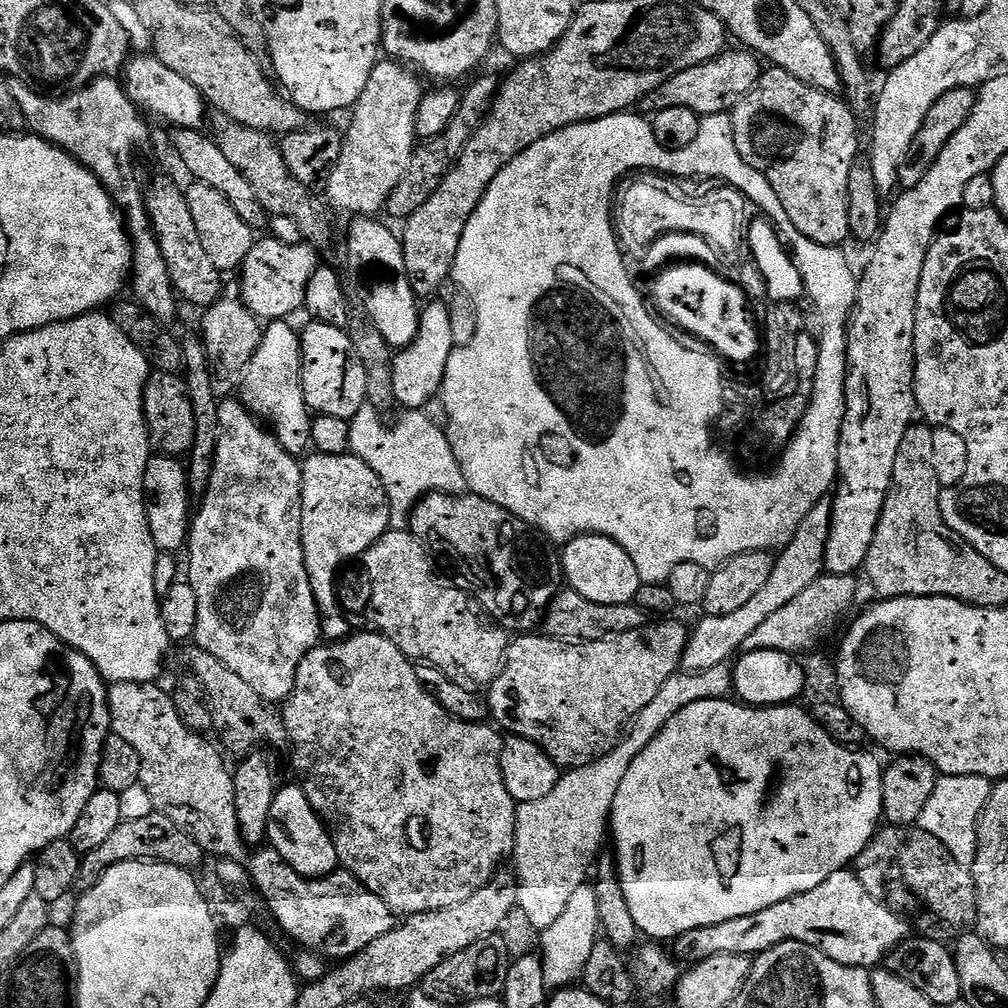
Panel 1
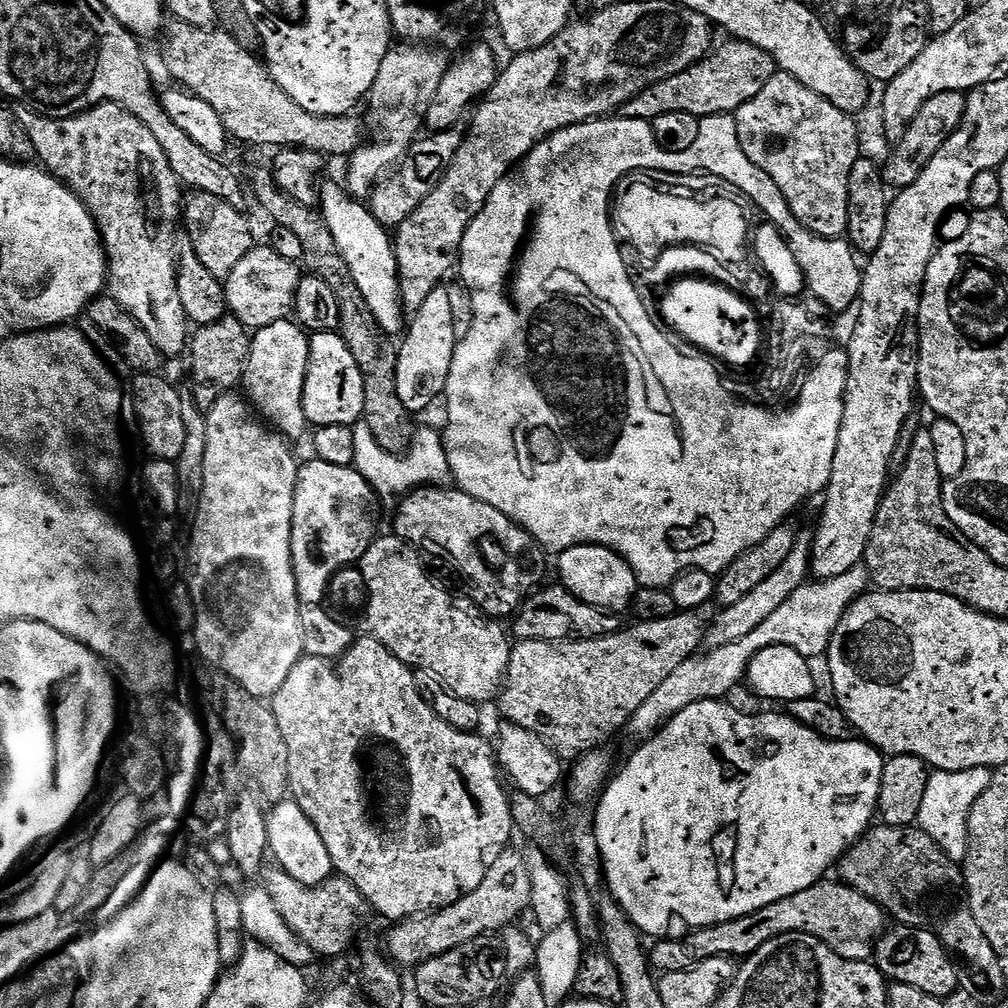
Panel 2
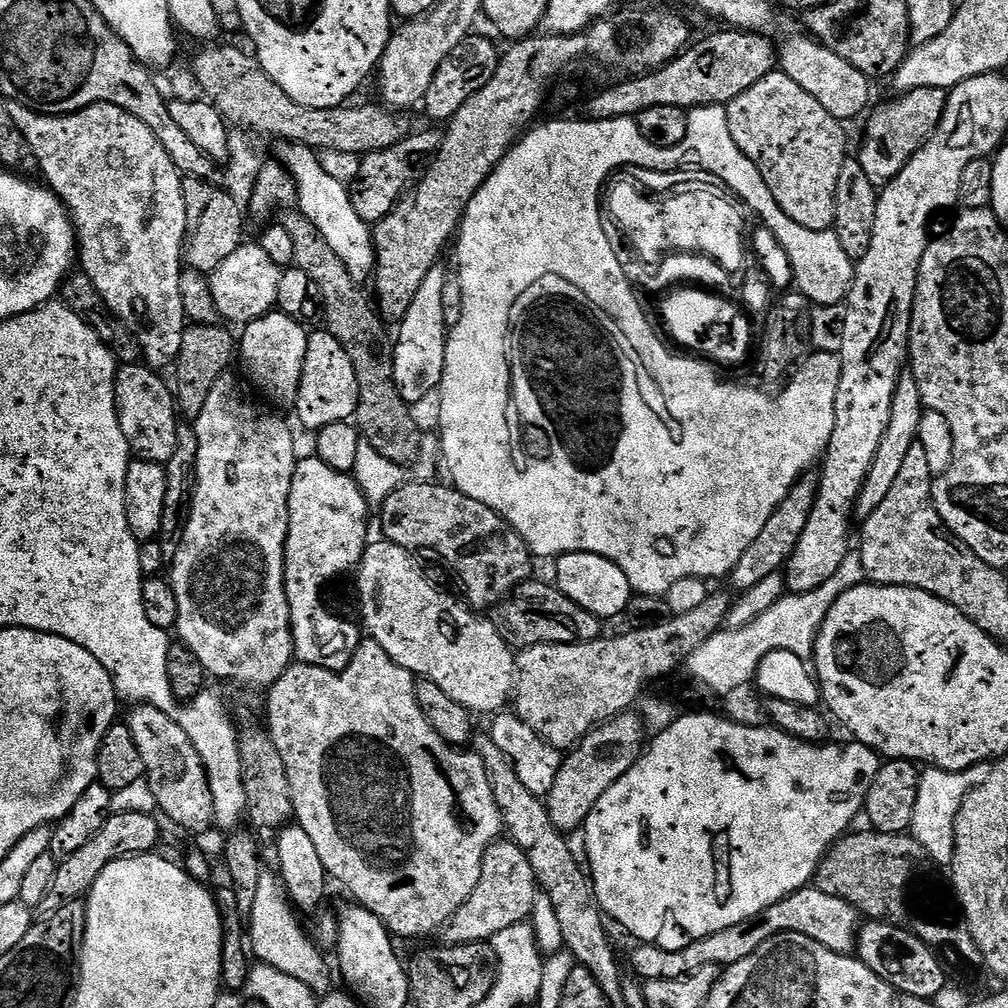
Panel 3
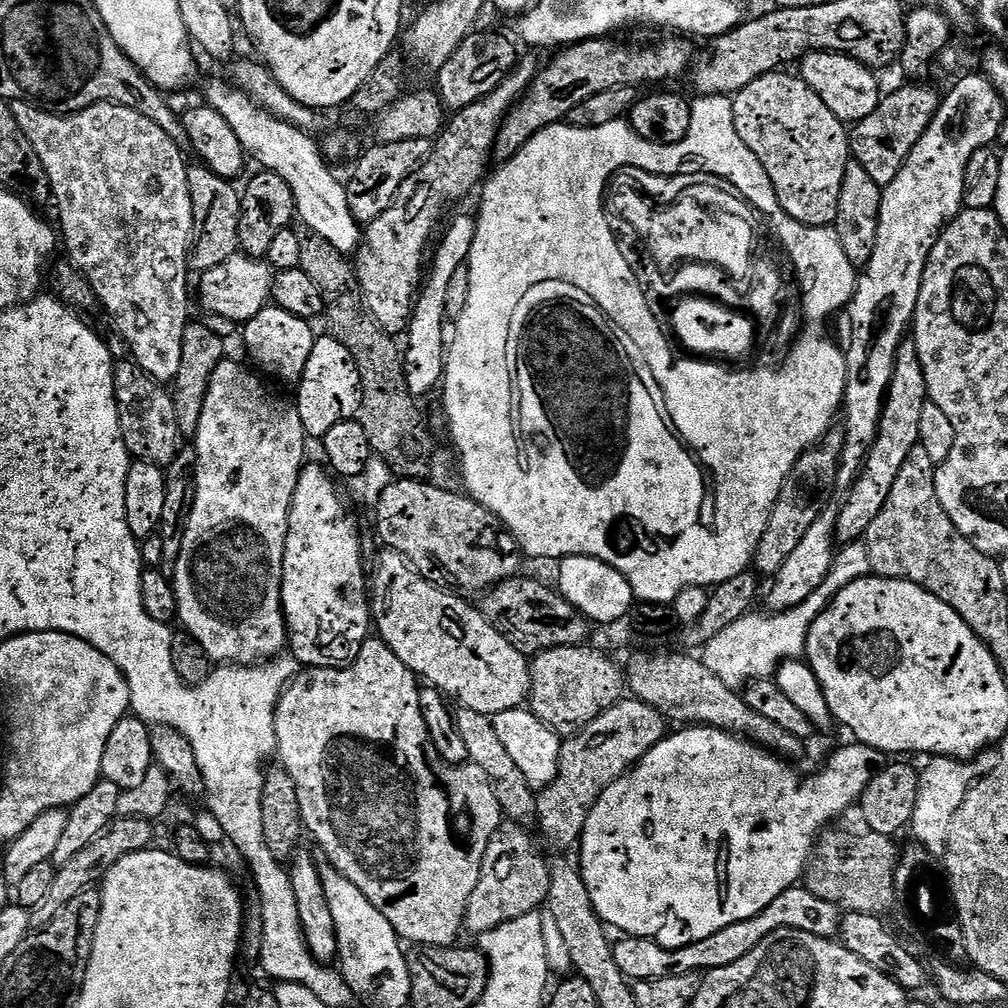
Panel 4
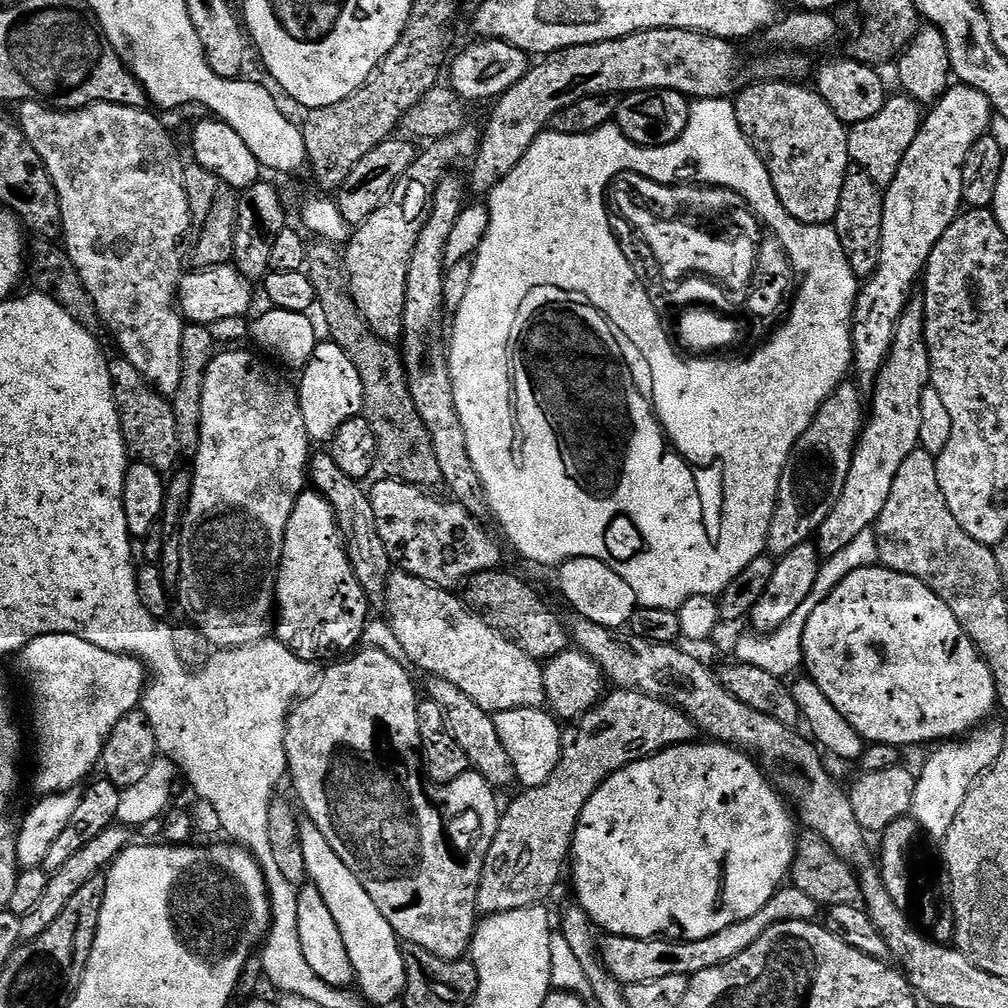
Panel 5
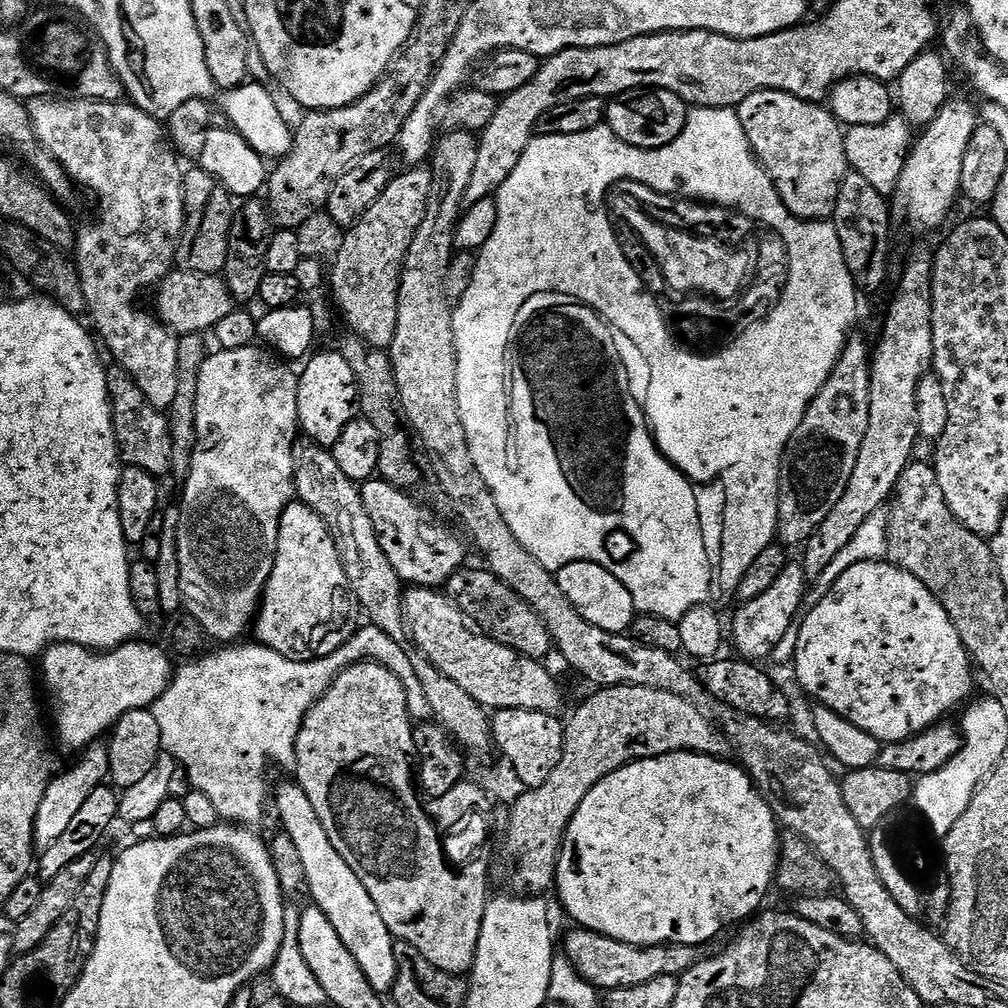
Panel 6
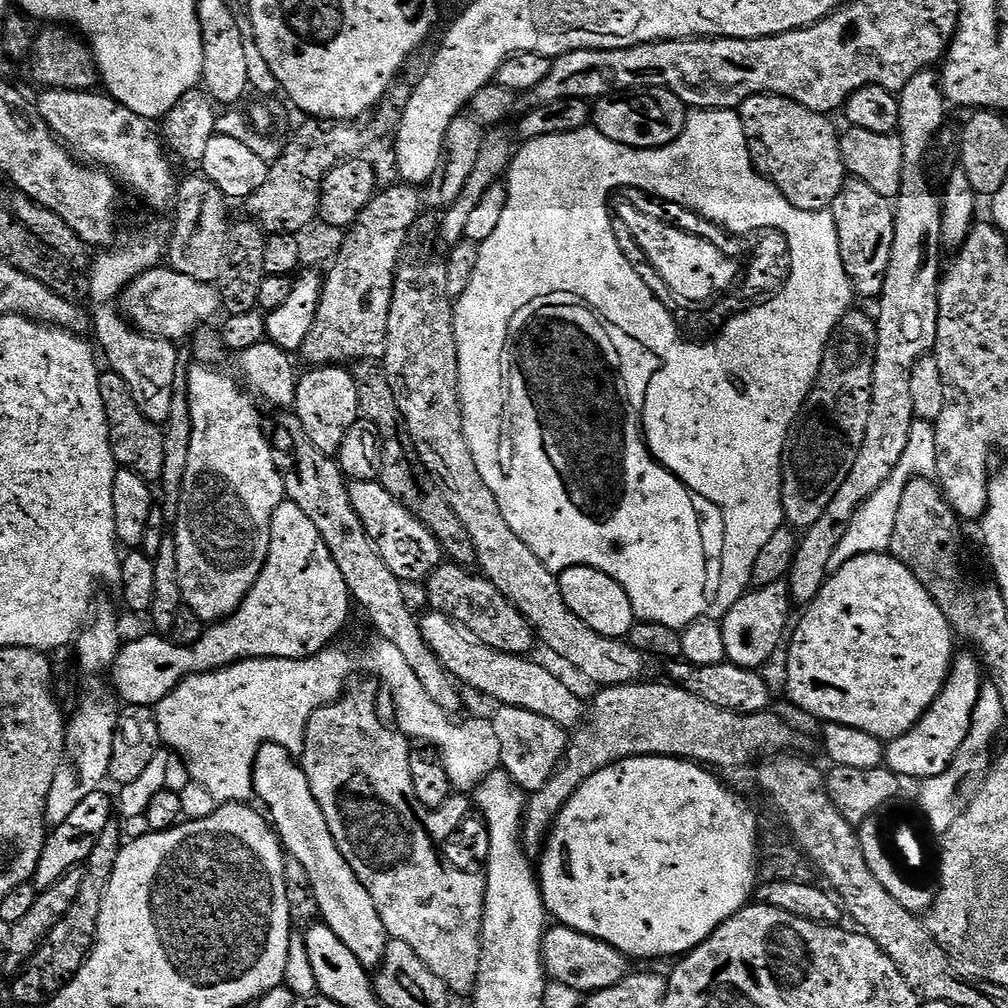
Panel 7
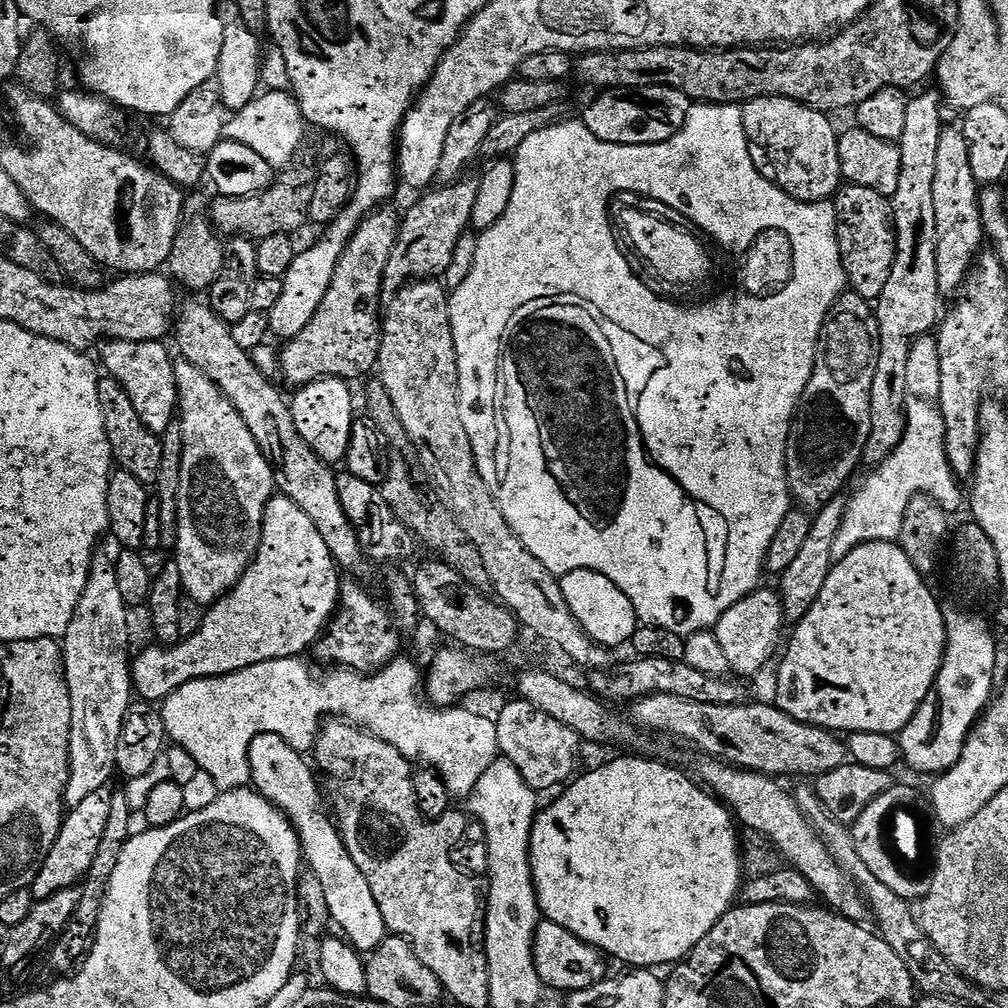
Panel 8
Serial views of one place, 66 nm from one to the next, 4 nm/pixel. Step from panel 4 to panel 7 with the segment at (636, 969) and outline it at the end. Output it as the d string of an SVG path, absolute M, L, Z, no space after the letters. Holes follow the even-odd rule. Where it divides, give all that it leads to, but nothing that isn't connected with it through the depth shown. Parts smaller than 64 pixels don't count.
M559 922L545 931L542 956L544 971L553 981L564 983L581 994L606 990L622 982L630 972L629 957L622 955L617 948Z

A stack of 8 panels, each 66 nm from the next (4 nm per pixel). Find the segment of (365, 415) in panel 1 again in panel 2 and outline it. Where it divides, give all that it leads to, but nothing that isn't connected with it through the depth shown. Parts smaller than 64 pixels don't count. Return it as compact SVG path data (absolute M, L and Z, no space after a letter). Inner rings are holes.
M360 422L354 428L355 469L368 479L377 493L389 492L395 498L403 497L414 488L421 486L440 486L449 479L448 455L439 431L424 428L415 433L410 441L410 447L403 455L389 452L376 441L376 436L368 425ZM412 448L412 449L411 449ZM409 451L409 452L408 452ZM408 452L408 453L407 453ZM405 455L405 456L404 456ZM404 456L404 457L403 457ZM445 479L445 480L444 480Z

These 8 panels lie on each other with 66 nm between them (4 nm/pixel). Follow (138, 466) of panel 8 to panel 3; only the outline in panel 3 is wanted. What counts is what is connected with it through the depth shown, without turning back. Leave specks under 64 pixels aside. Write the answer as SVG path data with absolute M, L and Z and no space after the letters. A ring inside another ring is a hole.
M147 363L128 364L116 374L116 410L120 413L120 425L126 434L131 451L139 459L151 460L154 464L164 464L174 458L178 449L178 430L182 425L182 416L178 411L178 401L173 389L163 380L159 371L153 370Z

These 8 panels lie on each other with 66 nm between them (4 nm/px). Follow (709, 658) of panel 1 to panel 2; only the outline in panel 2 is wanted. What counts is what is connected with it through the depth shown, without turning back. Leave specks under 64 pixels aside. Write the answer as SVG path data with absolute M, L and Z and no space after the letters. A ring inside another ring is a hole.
M797 535L794 550L790 550L790 558L786 558L786 562L782 562L782 566L778 566L778 570L770 574L766 582L762 582L762 586L750 590L750 594L746 594L742 602L734 602L734 606L723 609L715 617L706 637L709 649L729 645L730 642L746 637L750 630L758 630L758 626L762 626L762 622L766 622L766 618L770 618L770 614L774 614L774 610L778 610L778 606L782 606L782 602L786 602L786 598L794 594L794 590L804 587L812 567L812 539L811 535Z

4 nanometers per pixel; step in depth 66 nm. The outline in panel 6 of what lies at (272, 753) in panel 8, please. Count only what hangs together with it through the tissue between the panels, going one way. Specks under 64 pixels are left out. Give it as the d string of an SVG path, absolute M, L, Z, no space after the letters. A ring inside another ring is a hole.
M289 782L280 789L275 789L276 812L280 815L283 833L290 836L302 858L303 869L306 870L306 892L312 895L311 903L330 918L334 930L338 930L338 938L354 954L354 962L362 966L362 974L366 974L366 982L372 989L381 994L391 993L396 981L396 949L392 931L382 922L382 914L378 914L378 906L374 906L374 898L362 886L362 878L346 866L346 858L334 850L322 822L318 822L318 810L310 806L310 798L299 784Z

